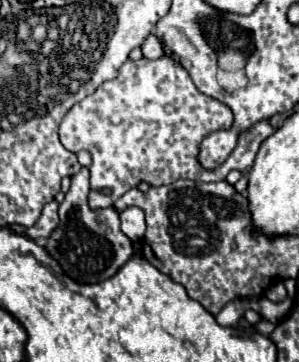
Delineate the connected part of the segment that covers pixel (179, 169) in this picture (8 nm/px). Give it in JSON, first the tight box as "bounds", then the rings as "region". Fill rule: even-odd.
{"bounds":[60,56,274,208],"region":[[[162,56],[158,60],[128,60],[122,68],[118,78],[112,82],[102,84],[94,94],[86,96],[80,100],[72,110],[64,116],[60,124],[60,142],[70,150],[70,152],[80,152],[88,150],[92,154],[92,166],[90,166],[90,208],[108,208],[120,198],[124,192],[130,188],[136,188],[140,182],[148,182],[150,186],[162,186],[162,184],[172,184],[180,178],[196,180],[196,182],[218,182],[224,180],[230,170],[240,170],[244,172],[246,168],[252,168],[254,156],[260,148],[260,144],[274,132],[274,128],[264,120],[252,126],[252,130],[242,132],[238,136],[238,160],[226,160],[222,166],[216,170],[204,170],[198,162],[198,152],[200,152],[200,142],[204,136],[210,134],[210,130],[226,130],[232,126],[232,112],[226,104],[202,94],[194,82],[190,80],[188,72],[178,66],[172,58]],[[108,188],[110,194],[102,194],[102,190]]]}

